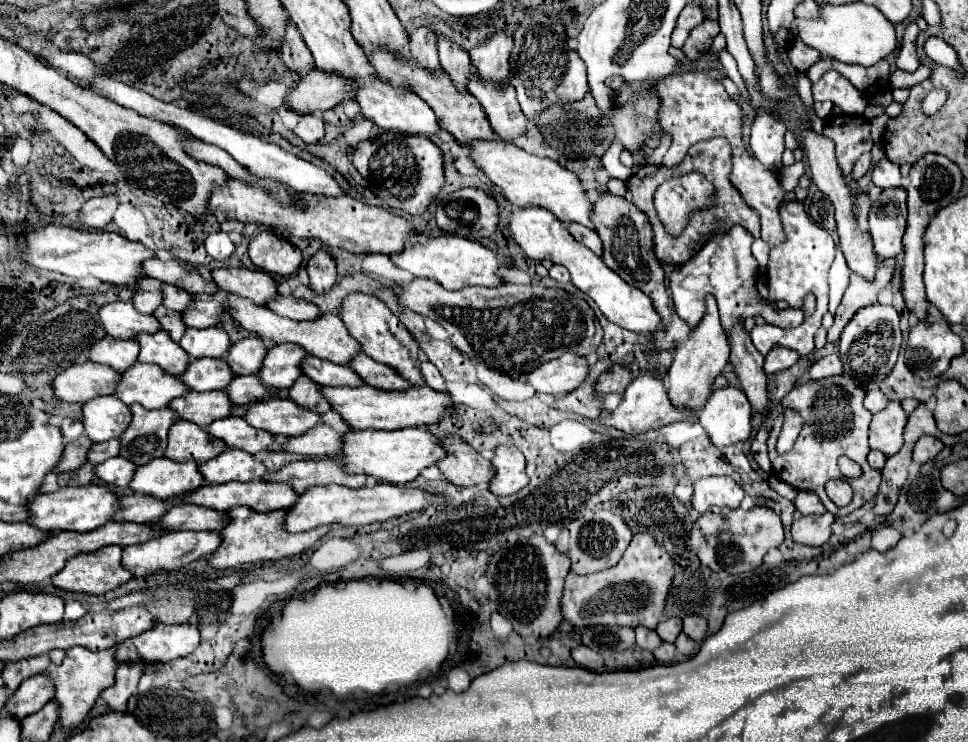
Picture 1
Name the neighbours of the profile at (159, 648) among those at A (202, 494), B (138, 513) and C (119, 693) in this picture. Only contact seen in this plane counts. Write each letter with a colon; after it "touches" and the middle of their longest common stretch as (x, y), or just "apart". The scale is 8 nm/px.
A: apart
B: apart
C: touches (133, 663)

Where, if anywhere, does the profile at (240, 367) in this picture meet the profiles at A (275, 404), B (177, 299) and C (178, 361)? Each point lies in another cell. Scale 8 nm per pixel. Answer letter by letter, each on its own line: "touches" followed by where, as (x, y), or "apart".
A: apart
B: apart
C: apart

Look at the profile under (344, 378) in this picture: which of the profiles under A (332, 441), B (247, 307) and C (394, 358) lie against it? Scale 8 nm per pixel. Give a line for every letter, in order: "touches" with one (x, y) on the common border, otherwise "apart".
A: apart
B: touches (327, 360)
C: apart

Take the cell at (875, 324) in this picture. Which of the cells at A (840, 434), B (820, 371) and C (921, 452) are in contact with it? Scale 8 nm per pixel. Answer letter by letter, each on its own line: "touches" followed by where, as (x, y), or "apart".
A: touches (854, 380)
B: touches (841, 362)
C: apart

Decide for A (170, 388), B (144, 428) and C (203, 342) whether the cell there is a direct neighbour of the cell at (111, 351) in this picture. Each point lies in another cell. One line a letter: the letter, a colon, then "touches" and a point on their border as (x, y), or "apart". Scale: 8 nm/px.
A: touches (128, 366)
B: apart
C: apart

